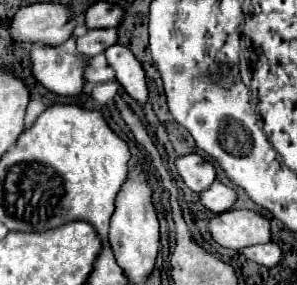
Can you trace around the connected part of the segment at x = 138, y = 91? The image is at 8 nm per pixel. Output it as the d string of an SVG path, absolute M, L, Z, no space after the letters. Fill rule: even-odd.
M114 45L114 47L108 47L104 55L106 55L108 65L116 73L116 81L124 87L124 91L138 103L146 103L148 99L146 75L138 59L132 55L132 51L122 45Z

